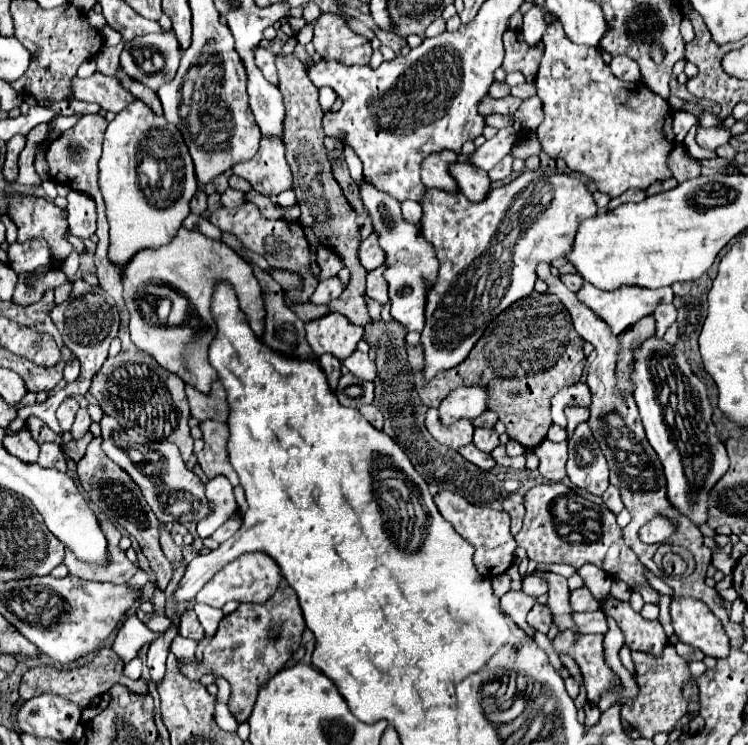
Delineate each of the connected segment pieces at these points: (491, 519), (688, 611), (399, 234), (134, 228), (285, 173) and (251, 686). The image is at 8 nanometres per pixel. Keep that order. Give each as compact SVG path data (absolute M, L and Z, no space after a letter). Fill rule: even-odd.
M439 490L435 494L435 504L441 512L441 516L455 526L455 530L475 548L475 556L473 562L479 570L481 576L485 578L495 578L499 574L503 574L511 562L513 562L513 552L517 548L517 542L509 530L509 514L507 512L499 512L487 506L475 506L471 502L467 502L463 496L451 492L451 490Z
M673 598L671 602L671 624L679 642L699 648L705 656L727 658L729 638L719 618L695 598Z
M365 182L361 186L361 200L373 222L373 232L377 234L377 240L381 242L381 250L385 250L387 270L383 272L383 278L389 284L391 316L397 322L401 322L407 330L421 332L423 324L425 324L425 294L427 294L431 282L435 282L437 270L439 270L439 262L437 262L437 256L433 254L433 246L429 246L429 242L423 238L419 226L405 222L405 218L401 214L401 204L393 196L389 196ZM381 210L387 210L387 214L391 216L391 222L383 220Z
M135 100L123 112L119 112L113 122L109 122L105 132L103 156L99 162L99 186L105 198L107 218L111 226L109 228L109 260L115 262L115 266L119 268L119 274L125 268L125 262L129 262L129 258L133 258L137 250L145 250L145 248L155 250L163 244L169 244L175 238L183 220L189 216L189 202L199 190L191 160L187 156L187 162L185 162L187 172L183 172L179 194L167 194L167 200L153 200L153 206L141 194L141 186L137 180L139 144L147 138L149 130L153 130L155 124L157 124L157 116L153 114L153 110L145 106L141 100Z
M263 138L257 154L251 160L235 164L233 174L245 178L263 196L275 196L293 188L285 146L279 138Z
M283 580L275 596L265 604L239 604L239 608L225 616L219 622L217 634L205 646L203 662L179 664L181 672L189 680L200 680L203 672L221 672L223 678L231 684L231 694L227 706L237 722L247 722L251 708L257 698L257 688L261 682L275 676L285 662L293 656L293 652L301 646L301 634L305 630L305 620L301 606L297 602L295 590Z

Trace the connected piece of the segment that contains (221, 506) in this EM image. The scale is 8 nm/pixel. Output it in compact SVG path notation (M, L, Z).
M219 476L219 478L213 478L207 482L205 498L207 498L209 514L197 524L199 538L209 538L237 510L233 486L229 484L229 480L225 476Z

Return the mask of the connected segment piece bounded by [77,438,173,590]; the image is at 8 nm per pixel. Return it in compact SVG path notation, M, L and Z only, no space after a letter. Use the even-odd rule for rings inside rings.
M101 438L91 440L85 456L77 462L77 474L79 474L83 490L91 498L91 504L93 504L97 516L101 520L109 520L115 526L123 528L129 536L133 536L139 542L143 554L149 560L151 570L157 576L157 588L165 590L173 572L171 572L167 558L161 552L161 546L159 546L159 536L157 536L157 522L159 520L153 514L153 510L149 508L149 504L145 502L137 484L129 478L129 474L125 474L125 470L121 470L117 464L113 464L113 462L109 462L109 458L105 458L105 452L101 450Z

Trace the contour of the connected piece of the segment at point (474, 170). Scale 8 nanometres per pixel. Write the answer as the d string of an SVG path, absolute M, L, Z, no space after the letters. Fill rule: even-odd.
M457 162L455 166L451 166L451 174L457 180L461 194L465 194L473 202L481 202L481 198L485 198L485 194L489 194L491 190L489 174L477 166Z

